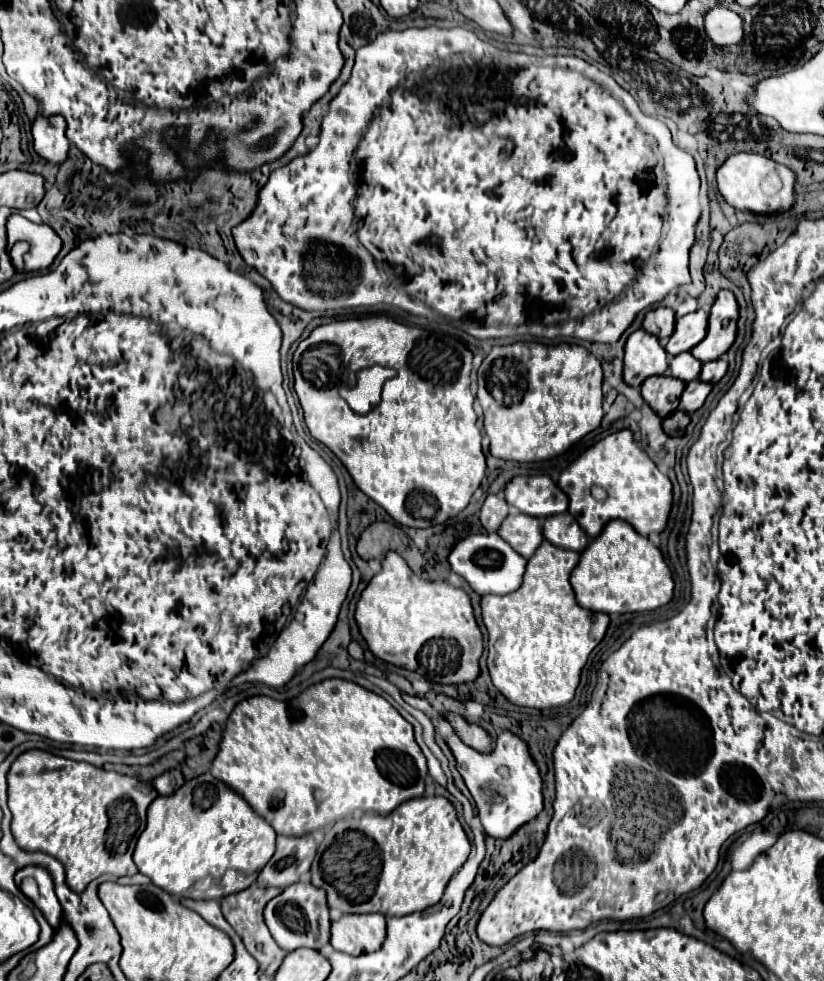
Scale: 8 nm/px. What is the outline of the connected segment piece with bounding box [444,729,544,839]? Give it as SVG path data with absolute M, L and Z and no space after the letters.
M504 729L498 735L496 749L490 755L482 755L466 747L456 733L448 733L444 741L448 743L456 759L456 769L460 771L468 791L472 793L476 809L478 809L478 817L484 825L484 831L490 837L494 839L512 837L522 825L534 821L538 813L544 809L540 769L530 753L528 743L520 739L516 733Z

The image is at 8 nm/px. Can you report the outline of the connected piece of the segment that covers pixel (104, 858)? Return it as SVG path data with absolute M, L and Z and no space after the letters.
M26 751L22 753L10 767L10 773L8 773L8 805L10 805L10 811L12 811L12 833L16 837L16 843L20 845L20 849L24 851L42 851L42 853L48 853L52 855L54 859L58 859L64 869L66 869L66 883L68 887L72 887L74 893L82 893L90 881L94 881L96 877L100 875L114 875L114 877L124 877L124 875L136 875L138 869L132 861L132 853L134 853L134 847L136 847L136 841L140 837L140 833L144 831L146 827L146 809L148 805L158 797L154 785L150 783L142 783L138 781L136 777L128 777L128 775L120 775L116 771L104 771L100 767L94 767L90 763L82 763L82 761L72 761L72 759L64 759L64 757L58 757L58 755L52 755L48 751Z

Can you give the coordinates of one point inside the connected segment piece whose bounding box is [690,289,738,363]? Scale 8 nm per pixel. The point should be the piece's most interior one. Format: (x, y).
(723, 320)

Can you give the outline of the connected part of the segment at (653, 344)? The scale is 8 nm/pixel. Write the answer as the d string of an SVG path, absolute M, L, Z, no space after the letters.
M644 329L634 331L628 337L624 353L624 381L632 387L640 387L646 377L662 375L668 369L668 355L660 341Z

